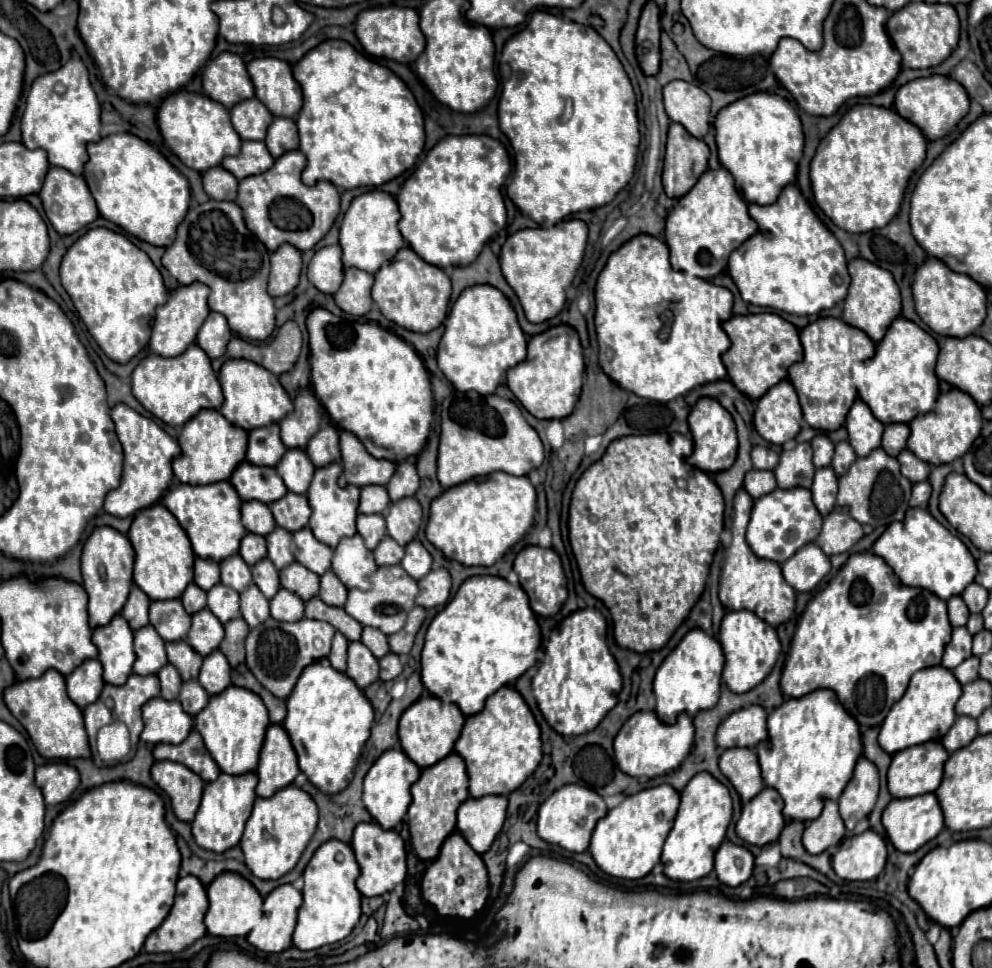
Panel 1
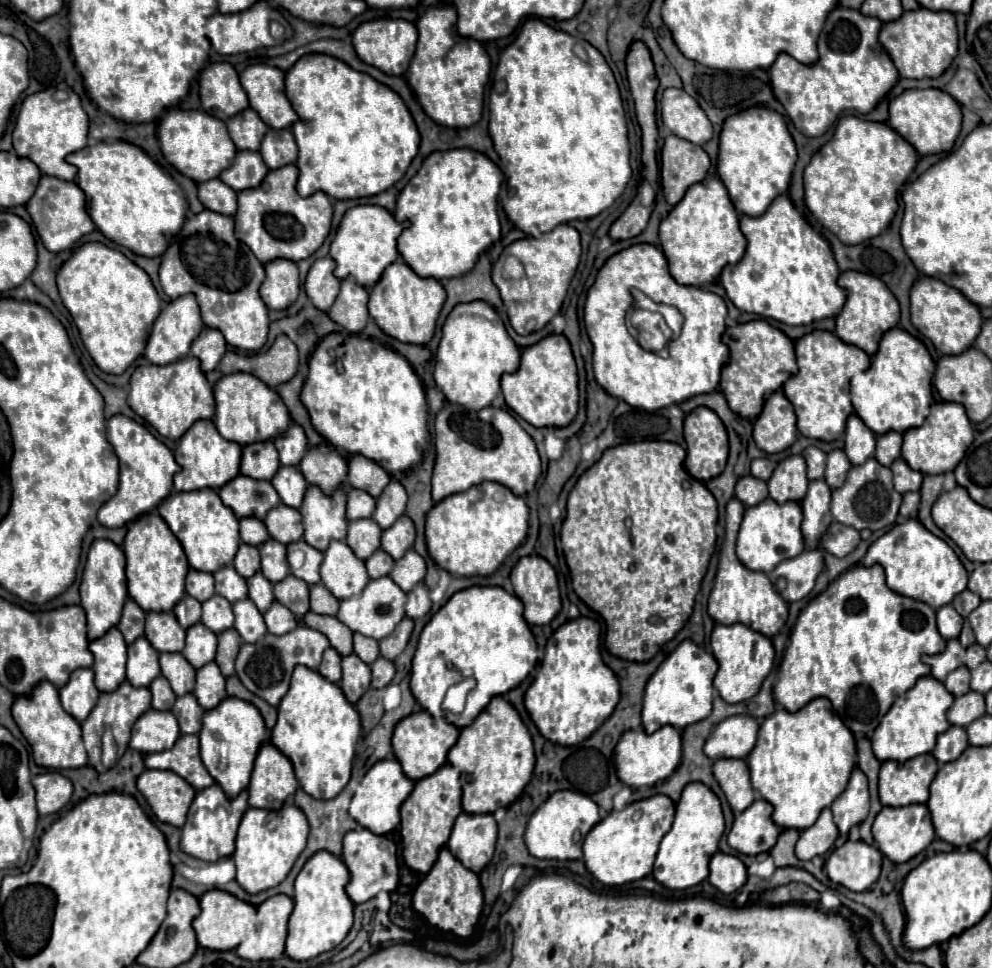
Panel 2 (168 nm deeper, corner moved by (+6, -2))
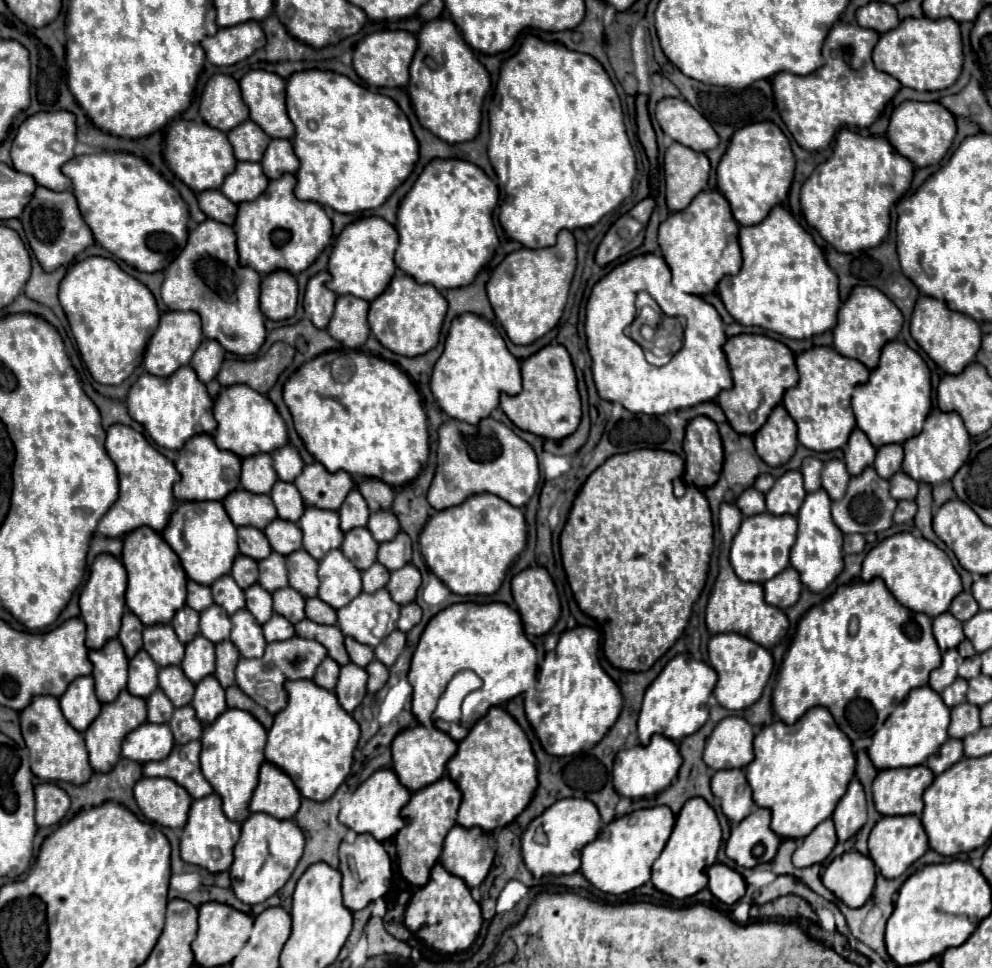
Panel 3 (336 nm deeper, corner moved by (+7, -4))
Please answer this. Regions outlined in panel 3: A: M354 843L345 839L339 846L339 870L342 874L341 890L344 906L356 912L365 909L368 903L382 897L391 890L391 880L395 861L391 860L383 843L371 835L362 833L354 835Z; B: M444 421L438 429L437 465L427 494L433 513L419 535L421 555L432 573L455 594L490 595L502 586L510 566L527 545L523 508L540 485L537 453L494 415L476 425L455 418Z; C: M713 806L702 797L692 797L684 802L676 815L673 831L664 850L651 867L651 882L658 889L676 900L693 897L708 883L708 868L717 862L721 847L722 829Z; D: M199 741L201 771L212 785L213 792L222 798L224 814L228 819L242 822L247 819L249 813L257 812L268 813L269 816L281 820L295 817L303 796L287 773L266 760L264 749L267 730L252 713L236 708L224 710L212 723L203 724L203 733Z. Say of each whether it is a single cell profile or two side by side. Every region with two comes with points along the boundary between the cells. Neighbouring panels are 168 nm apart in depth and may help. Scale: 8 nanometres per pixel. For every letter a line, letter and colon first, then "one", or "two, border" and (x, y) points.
A: one
B: two, border (522, 508), (511, 504), (492, 492), (477, 492), (470, 494), (458, 504), (433, 511)
C: one
D: two, border (267, 760), (259, 767), (255, 786), (248, 799), (247, 810), (249, 812)

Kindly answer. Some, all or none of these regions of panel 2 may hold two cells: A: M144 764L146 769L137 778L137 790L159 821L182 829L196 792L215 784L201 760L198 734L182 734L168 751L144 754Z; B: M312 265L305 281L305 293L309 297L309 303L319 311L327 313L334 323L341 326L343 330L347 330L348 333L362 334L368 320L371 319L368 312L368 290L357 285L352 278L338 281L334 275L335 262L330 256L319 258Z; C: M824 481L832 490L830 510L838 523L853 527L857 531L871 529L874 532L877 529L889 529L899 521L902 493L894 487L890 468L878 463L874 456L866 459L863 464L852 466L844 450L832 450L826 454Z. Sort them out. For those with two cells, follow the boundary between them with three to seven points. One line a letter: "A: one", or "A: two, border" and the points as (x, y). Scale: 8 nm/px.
A: two, border (146, 769), (172, 770), (179, 774), (196, 791)
B: two, border (341, 281), (334, 301), (328, 308), (327, 313)
C: two, border (851, 465), (844, 482), (832, 490)

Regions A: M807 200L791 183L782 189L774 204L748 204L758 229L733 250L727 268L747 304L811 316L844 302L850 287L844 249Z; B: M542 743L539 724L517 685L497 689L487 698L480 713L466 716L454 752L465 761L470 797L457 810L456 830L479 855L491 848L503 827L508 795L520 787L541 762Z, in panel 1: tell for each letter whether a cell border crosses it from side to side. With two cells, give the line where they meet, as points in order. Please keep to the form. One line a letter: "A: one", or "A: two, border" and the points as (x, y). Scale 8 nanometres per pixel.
A: one
B: two, border (470, 796), (477, 797), (485, 794), (503, 794), (507, 796)

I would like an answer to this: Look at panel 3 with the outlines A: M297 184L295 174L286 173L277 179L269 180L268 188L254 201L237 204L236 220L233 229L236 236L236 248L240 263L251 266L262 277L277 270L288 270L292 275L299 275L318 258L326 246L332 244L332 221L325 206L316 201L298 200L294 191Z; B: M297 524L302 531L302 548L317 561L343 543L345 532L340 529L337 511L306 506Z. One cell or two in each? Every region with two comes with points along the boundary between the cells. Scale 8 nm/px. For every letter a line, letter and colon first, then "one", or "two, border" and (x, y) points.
A: one
B: one

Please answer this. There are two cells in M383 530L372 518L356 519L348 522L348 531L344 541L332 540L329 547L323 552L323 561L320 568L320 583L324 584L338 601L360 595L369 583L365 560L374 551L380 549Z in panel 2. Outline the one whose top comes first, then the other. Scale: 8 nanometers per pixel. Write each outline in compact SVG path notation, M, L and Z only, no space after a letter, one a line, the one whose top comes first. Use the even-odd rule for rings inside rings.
M372 518L356 519L348 522L345 543L364 562L374 551L380 549L383 530Z
M332 540L323 552L320 583L340 602L360 595L369 580L365 562L356 557L345 541Z

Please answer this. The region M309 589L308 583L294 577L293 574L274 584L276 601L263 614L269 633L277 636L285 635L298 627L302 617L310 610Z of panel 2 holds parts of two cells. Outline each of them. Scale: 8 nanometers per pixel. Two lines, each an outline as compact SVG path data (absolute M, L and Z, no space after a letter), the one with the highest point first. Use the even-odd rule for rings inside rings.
M293 574L287 575L285 579L273 586L276 601L288 607L289 611L292 611L293 615L300 620L310 610L309 589L308 583L294 577Z
M274 601L271 604L271 607L263 614L263 617L267 631L277 636L293 631L293 628L298 627L300 623L300 619L296 618L296 615L293 615L288 607L281 605L278 601Z

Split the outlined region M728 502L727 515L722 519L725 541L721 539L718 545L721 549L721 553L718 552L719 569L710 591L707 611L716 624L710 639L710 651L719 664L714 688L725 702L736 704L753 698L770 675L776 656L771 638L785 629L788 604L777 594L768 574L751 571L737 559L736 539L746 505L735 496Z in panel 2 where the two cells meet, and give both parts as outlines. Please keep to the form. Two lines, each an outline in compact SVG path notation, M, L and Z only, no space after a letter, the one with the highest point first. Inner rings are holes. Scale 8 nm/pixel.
M732 497L727 503L727 515L724 515L722 523L725 522L725 541L721 539L718 548L719 569L714 578L714 584L708 598L707 611L715 624L744 624L749 629L761 633L771 640L779 632L785 629L788 620L788 604L777 594L775 587L771 584L768 574L759 571L751 571L739 562L736 555L736 539L745 514L746 505L741 500Z
M735 623L716 624L710 642L710 651L719 664L714 677L717 695L730 704L753 698L761 690L762 683L774 667L776 652L772 641L744 624Z

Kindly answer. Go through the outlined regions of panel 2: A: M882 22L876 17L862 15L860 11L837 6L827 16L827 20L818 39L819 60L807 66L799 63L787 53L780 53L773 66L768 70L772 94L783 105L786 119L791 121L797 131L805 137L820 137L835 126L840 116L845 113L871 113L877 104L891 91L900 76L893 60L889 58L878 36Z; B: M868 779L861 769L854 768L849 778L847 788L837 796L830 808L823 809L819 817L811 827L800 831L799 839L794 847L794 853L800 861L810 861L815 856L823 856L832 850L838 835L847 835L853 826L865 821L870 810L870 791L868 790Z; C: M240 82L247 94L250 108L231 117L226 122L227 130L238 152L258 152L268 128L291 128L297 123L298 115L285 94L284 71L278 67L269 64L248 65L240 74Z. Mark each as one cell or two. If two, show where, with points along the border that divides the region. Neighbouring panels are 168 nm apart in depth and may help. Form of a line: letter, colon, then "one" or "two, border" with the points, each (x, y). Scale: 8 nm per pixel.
A: one
B: two, border (830, 807), (834, 825), (840, 833)
C: two, border (250, 108), (254, 110), (268, 127)

